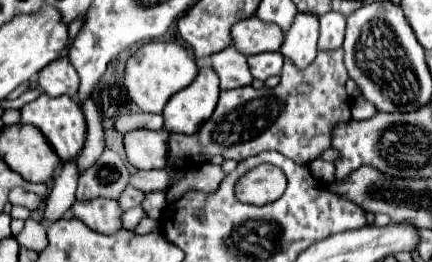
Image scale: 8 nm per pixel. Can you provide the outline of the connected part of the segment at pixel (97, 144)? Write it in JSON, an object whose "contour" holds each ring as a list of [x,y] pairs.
{"contour":[[[87,99],[83,103],[83,113],[85,113],[85,121],[87,121],[87,141],[81,149],[81,171],[91,167],[97,161],[97,157],[101,155],[101,151],[105,149],[101,113],[99,113],[97,105],[93,103],[93,99]]]}

